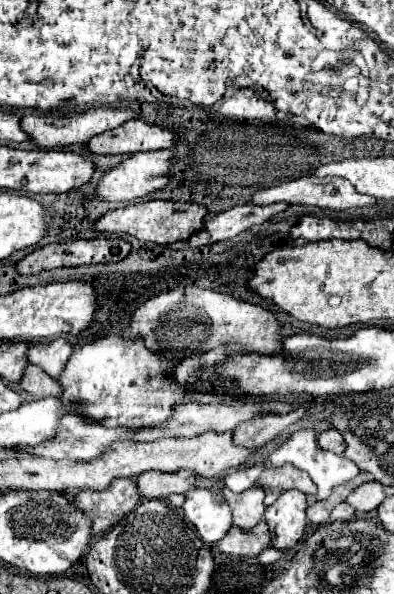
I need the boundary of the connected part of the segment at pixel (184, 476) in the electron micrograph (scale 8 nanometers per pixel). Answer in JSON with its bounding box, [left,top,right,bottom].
[136,470,194,500]

